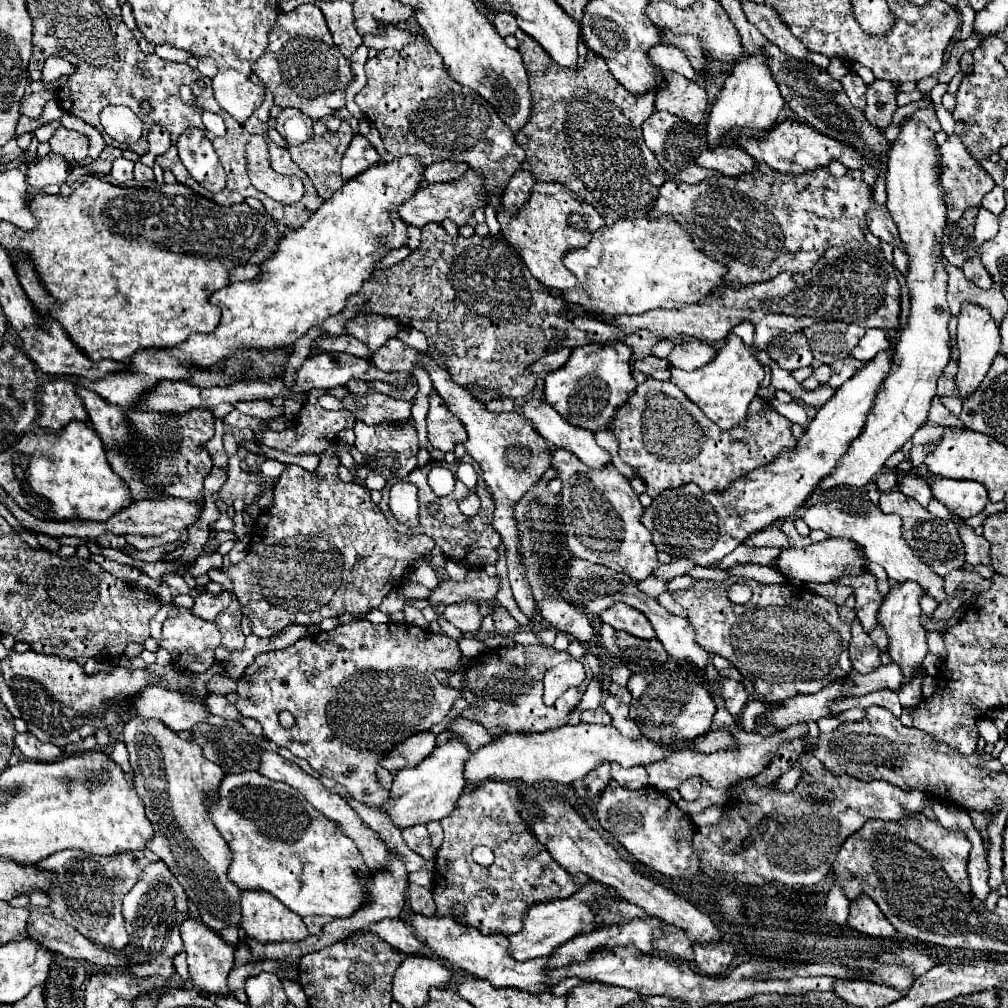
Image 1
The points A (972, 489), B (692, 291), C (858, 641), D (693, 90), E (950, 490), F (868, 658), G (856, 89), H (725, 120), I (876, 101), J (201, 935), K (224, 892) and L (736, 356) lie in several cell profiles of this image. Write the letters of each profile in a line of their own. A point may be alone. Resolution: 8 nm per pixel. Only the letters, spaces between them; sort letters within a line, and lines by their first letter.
A E
B
C F
D
G
H
I
J
K
L

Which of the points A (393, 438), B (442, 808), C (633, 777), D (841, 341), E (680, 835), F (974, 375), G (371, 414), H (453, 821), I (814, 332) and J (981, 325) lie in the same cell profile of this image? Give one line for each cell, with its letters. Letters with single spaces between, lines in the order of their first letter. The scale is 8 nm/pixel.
A
B
C
D I
E
F J
G
H

